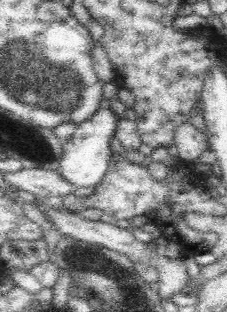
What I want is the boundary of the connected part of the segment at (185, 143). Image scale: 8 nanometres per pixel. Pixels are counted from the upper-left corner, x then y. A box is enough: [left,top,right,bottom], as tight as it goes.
[173,122,210,164]

